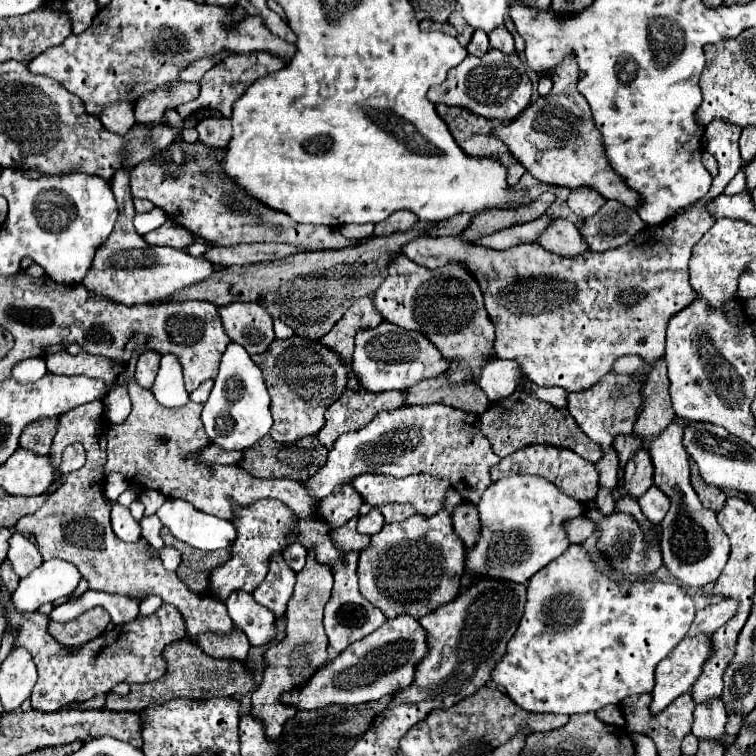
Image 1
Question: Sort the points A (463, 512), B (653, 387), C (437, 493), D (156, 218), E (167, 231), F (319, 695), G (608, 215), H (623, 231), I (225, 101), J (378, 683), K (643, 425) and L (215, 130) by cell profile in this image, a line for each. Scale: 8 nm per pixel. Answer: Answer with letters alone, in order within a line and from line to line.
A
B K
C
D
E
F J
G H
I
L

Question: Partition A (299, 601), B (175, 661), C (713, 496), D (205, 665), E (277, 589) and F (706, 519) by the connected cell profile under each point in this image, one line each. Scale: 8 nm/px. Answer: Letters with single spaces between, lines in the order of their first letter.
A
B D
C
E
F

